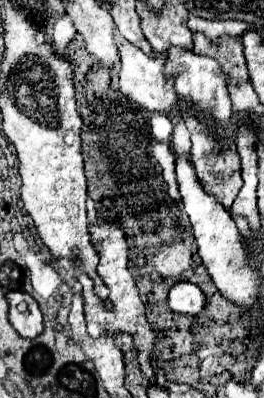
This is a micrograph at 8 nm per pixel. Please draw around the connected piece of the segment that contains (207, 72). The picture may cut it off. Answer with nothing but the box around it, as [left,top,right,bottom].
[165,48,231,132]

